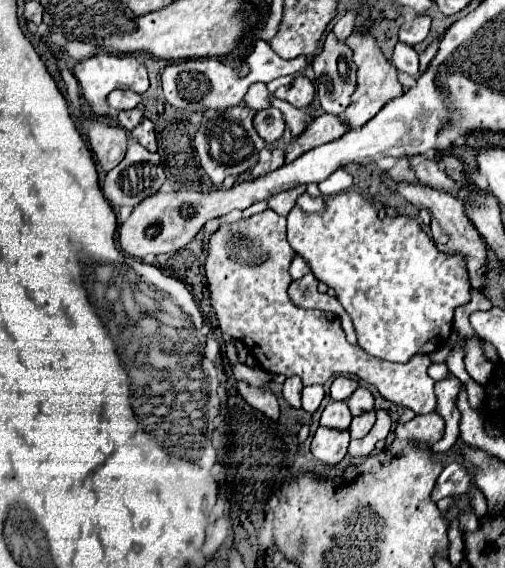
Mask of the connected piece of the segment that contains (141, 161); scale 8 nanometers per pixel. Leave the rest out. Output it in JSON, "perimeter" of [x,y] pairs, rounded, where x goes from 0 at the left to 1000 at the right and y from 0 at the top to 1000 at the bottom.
{"perimeter":[[[267,252],[267,255],[259,255],[251,262],[248,280],[228,298],[220,298],[212,305],[208,322],[204,322],[204,343],[228,364],[244,364],[244,361],[267,364],[287,347],[311,340],[327,319],[331,319],[331,308],[327,308],[327,290],[319,283],[319,273],[315,269],[299,269],[287,259],[279,259],[275,252]]]}

